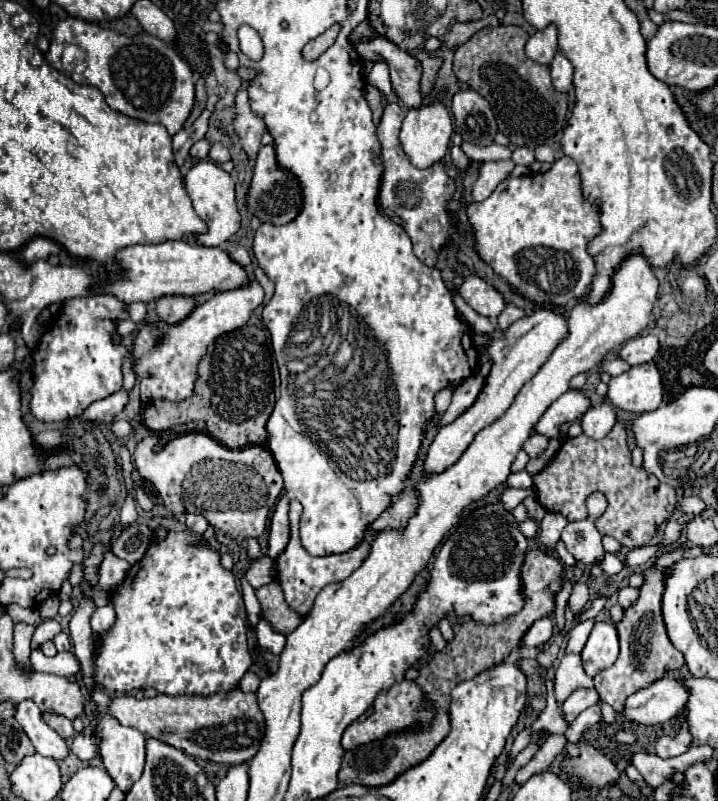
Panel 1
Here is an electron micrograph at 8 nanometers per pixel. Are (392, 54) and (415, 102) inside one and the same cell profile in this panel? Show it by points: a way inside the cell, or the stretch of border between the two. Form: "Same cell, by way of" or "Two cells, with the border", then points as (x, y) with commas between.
Same cell, by way of (404, 77)

